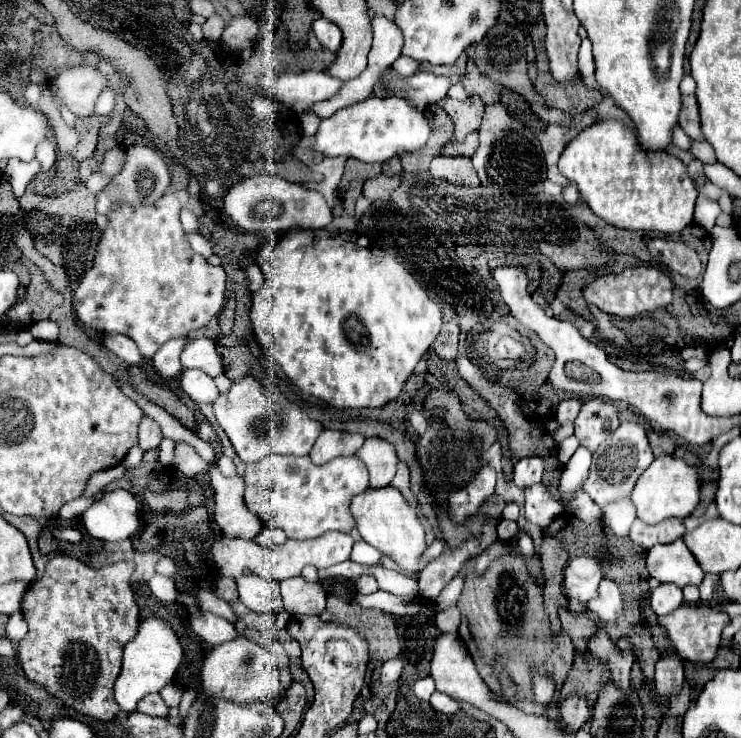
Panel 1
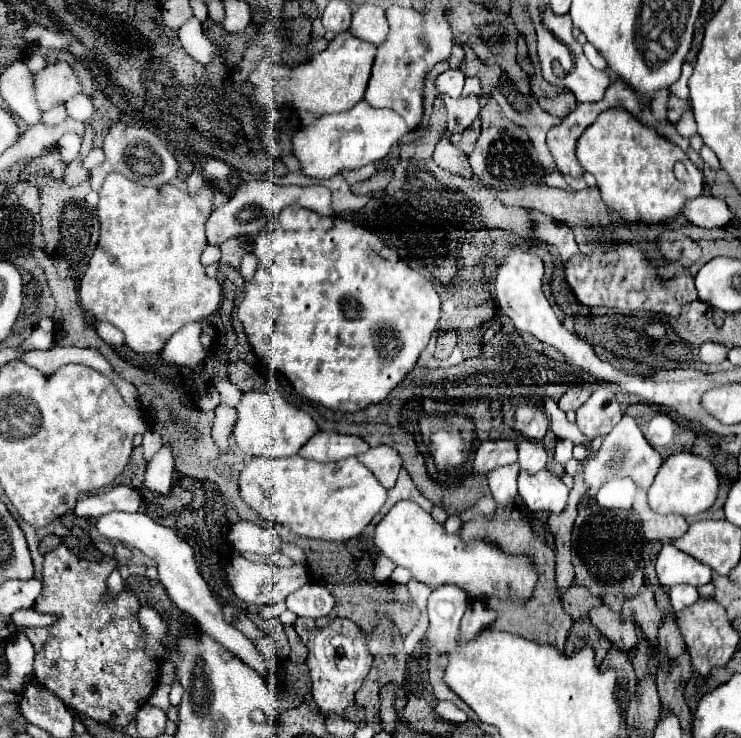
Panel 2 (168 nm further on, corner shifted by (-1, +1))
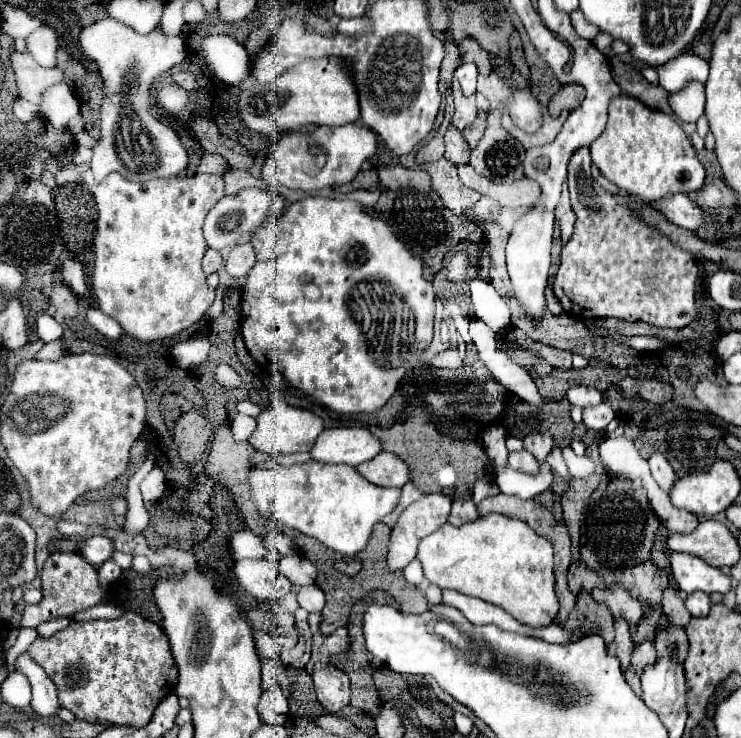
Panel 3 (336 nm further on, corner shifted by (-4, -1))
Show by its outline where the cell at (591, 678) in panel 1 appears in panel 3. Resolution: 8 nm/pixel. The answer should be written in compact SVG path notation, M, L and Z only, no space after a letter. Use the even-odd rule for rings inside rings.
M582 592L576 600L576 608L564 624L564 630L576 638L586 634L600 634L606 640L606 646L610 646L614 640L614 618L604 604L596 604L592 596Z

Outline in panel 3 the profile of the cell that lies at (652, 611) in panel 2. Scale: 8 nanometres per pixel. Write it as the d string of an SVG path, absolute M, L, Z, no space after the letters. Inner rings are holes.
M650 560L640 566L634 566L632 574L634 574L634 588L630 590L630 594L634 594L634 598L640 598L640 602L652 608L658 606L662 602L664 590L668 588L666 574L662 574Z

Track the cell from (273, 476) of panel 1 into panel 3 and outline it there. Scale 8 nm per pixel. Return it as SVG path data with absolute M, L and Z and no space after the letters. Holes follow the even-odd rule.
M314 460L294 466L274 464L252 468L248 484L260 514L312 536L340 554L360 552L366 546L374 524L392 512L400 498L398 488L374 486L372 482L366 482L354 466L328 466Z

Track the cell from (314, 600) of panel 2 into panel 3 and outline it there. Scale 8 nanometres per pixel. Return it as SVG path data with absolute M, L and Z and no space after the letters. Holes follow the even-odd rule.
M310 584L310 586L302 586L298 590L298 604L308 612L320 612L326 604L326 598L318 586Z

